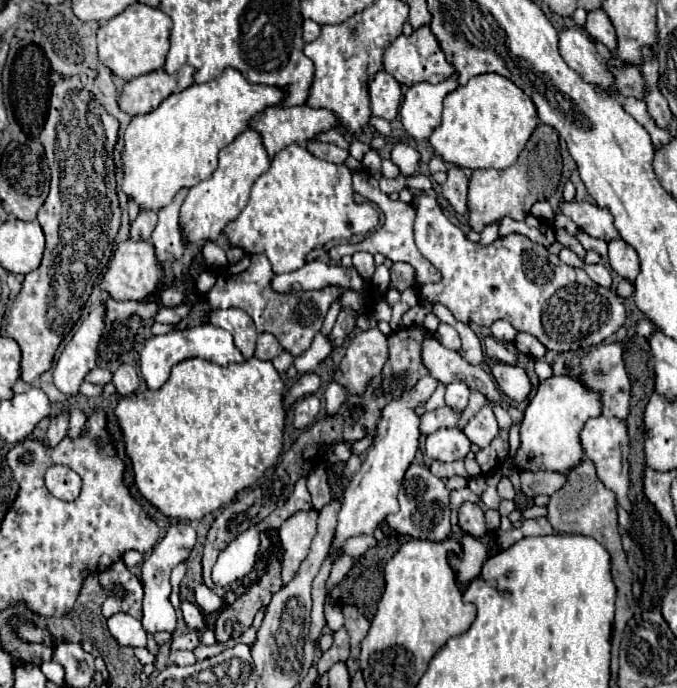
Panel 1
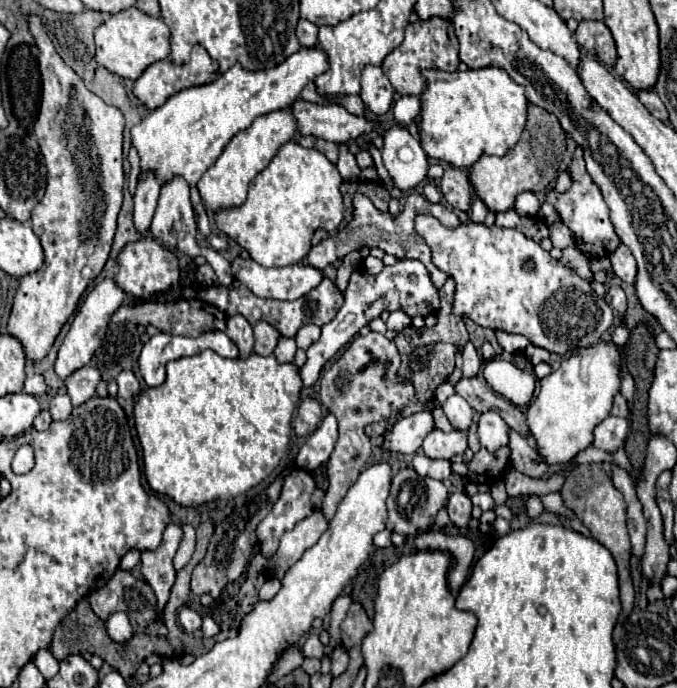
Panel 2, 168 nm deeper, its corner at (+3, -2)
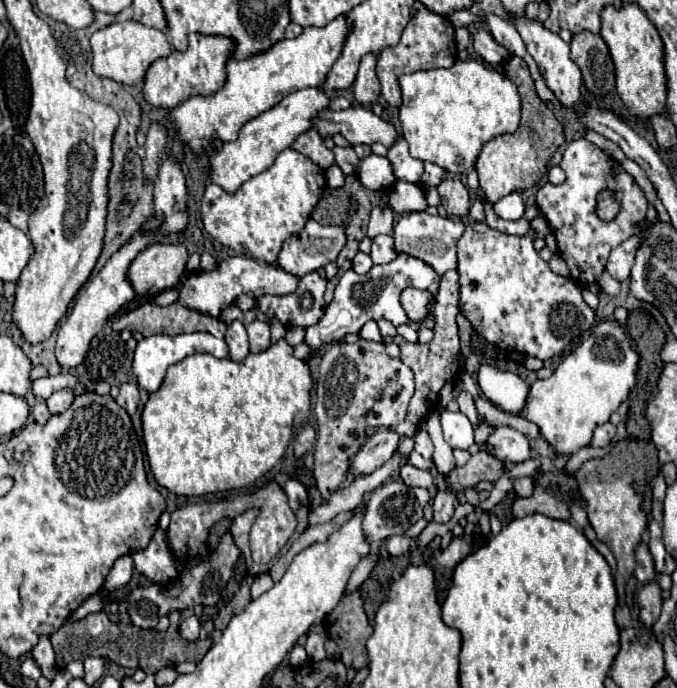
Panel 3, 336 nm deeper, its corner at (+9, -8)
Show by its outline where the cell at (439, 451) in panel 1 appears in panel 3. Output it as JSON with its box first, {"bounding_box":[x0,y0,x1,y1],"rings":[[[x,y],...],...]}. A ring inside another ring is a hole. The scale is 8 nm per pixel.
{"bounding_box":[414,432,434,458],"rings":[[[416,432],[416,444],[414,444],[414,450],[418,454],[422,454],[424,458],[432,458],[432,452],[434,452],[434,446],[432,446],[432,440],[426,432]]]}

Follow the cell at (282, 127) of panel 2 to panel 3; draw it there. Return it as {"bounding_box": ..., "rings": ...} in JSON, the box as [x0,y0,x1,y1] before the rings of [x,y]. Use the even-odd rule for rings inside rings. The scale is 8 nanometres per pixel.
{"bounding_box":[208,88,328,194],"rings":[[[304,88],[292,92],[268,112],[246,122],[240,128],[238,138],[234,142],[226,142],[218,152],[210,156],[208,160],[208,168],[212,168],[212,172],[208,174],[210,182],[224,188],[224,192],[228,194],[236,192],[246,180],[264,172],[274,162],[274,158],[296,140],[298,134],[312,128],[312,118],[326,106],[328,106],[328,96],[320,88]]]}

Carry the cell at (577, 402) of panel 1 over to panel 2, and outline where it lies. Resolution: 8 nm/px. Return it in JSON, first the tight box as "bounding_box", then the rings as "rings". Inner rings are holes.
{"bounding_box":[526,340,620,464],"rings":[[[600,340],[598,344],[564,360],[556,372],[540,380],[526,418],[536,440],[536,448],[548,464],[570,462],[578,452],[592,444],[594,428],[610,414],[614,396],[620,392],[620,372],[620,348],[614,342]]]}

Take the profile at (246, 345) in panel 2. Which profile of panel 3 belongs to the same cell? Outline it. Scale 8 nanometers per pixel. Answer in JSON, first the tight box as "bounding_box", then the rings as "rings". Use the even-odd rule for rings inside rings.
{"bounding_box":[226,322,248,362],"rings":[[[232,322],[226,330],[226,344],[230,348],[230,358],[240,362],[248,356],[248,334],[240,322]]]}

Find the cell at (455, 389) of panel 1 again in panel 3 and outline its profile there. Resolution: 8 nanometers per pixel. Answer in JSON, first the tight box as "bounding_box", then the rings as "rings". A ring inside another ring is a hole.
{"bounding_box":[440,410,474,450],"rings":[[[442,410],[440,416],[442,416],[444,440],[452,448],[468,450],[474,444],[474,430],[470,420],[462,412],[450,412],[450,410]]]}

